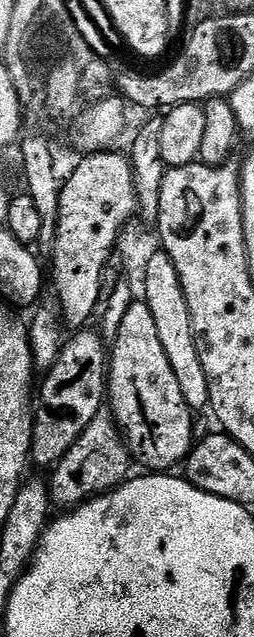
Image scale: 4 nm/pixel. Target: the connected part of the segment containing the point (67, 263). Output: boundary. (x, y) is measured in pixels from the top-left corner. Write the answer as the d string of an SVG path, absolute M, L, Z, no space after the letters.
M108 151L106 153L93 153L82 158L83 162L76 167L71 173L71 178L68 181L64 180L62 182L59 197L60 197L60 207L59 207L59 218L56 223L56 237L54 248L50 250L49 256L51 256L51 269L49 265L49 281L55 284L55 293L59 296L59 303L57 302L58 312L61 314L62 320L70 327L72 330L78 331L88 324L87 321L91 316L96 313L100 308L99 296L102 295L102 277L103 269L110 263L113 258L113 254L116 252L120 233L124 230L124 226L128 224L136 215L135 208L135 187L133 185L133 167L131 166L131 158L126 152L119 153L120 151Z

